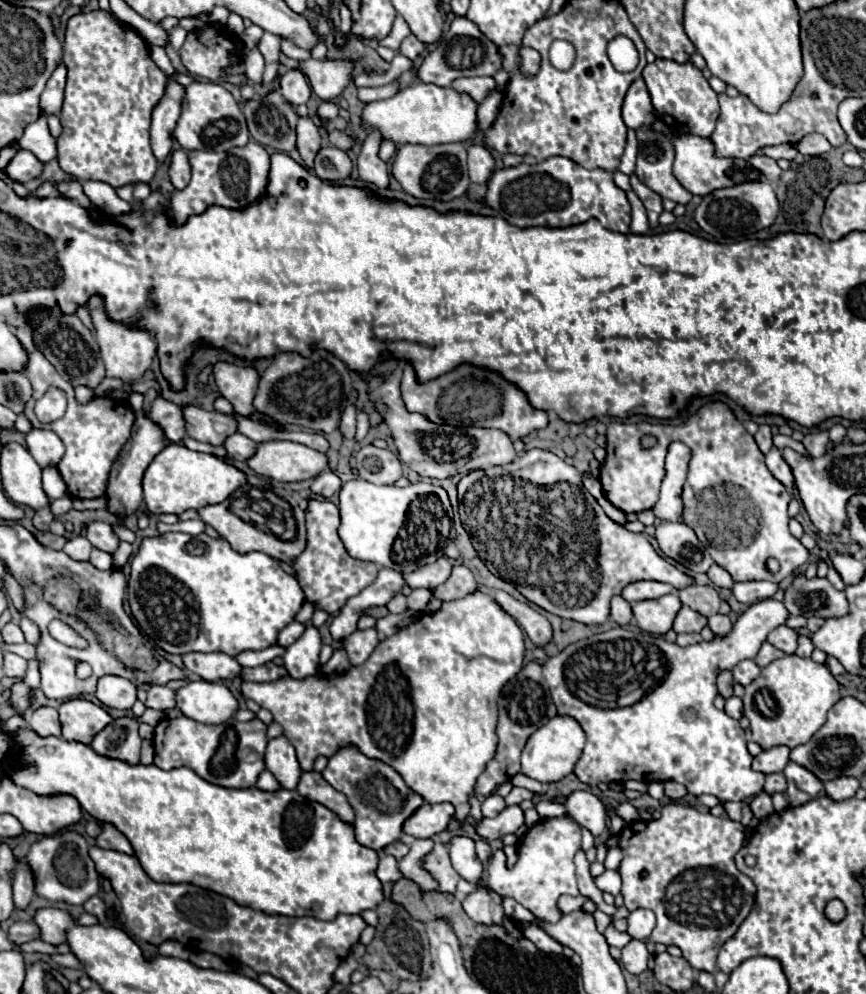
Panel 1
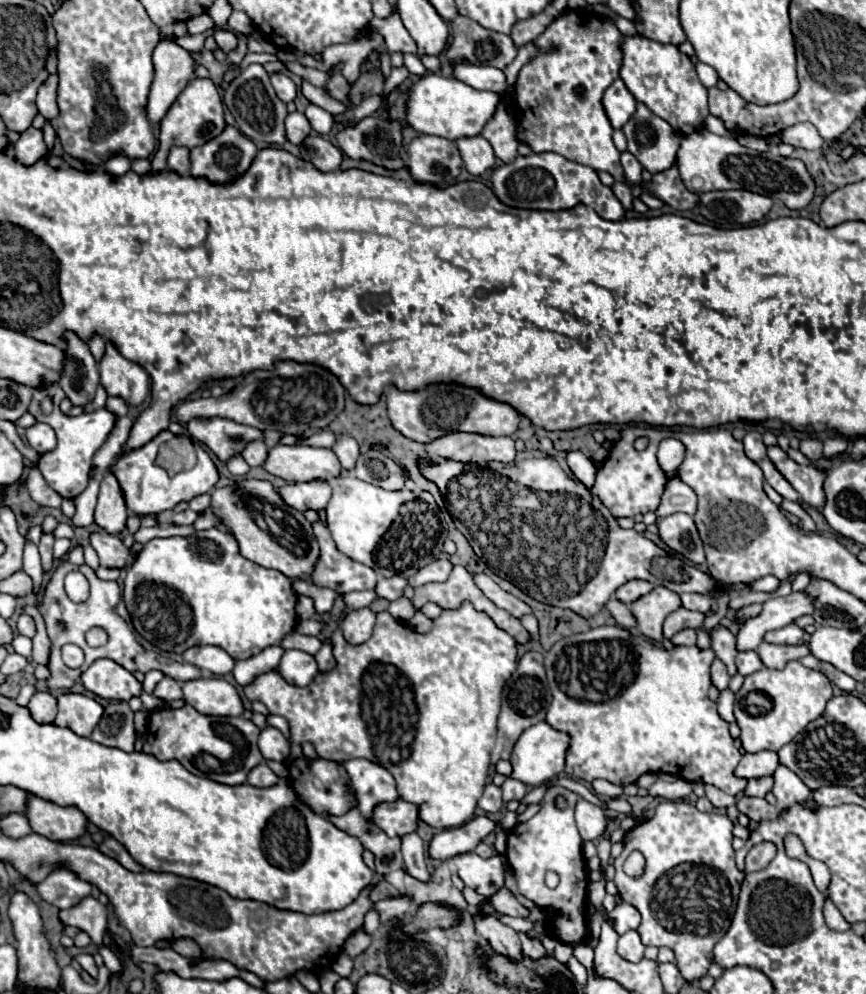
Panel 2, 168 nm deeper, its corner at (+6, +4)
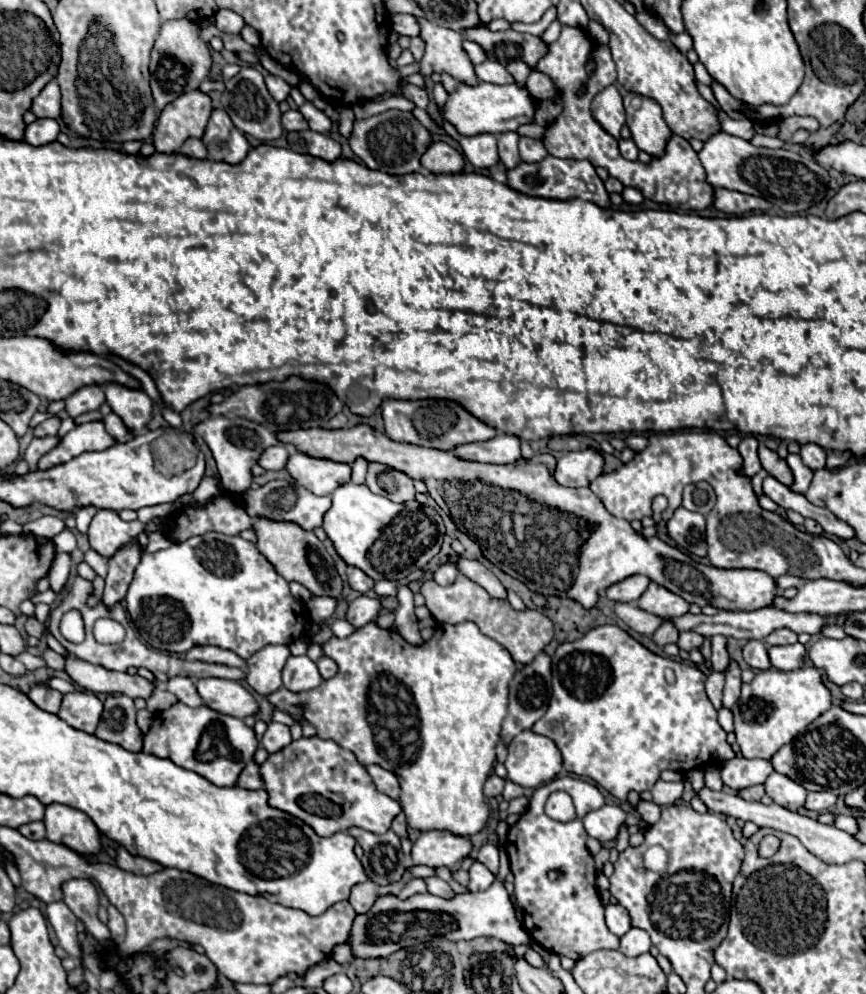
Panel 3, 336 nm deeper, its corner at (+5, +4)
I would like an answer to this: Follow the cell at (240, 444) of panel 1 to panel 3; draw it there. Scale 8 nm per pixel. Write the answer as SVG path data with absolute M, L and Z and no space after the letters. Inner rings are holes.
M283 444L271 446L259 458L259 466L263 466L265 470L283 470L287 464L287 458L289 458L289 450Z

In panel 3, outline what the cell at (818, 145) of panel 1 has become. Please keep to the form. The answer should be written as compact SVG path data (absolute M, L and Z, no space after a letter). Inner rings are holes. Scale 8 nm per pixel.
M791 116L791 118L783 118L779 122L779 138L783 142L787 142L793 132L797 132L799 128L805 128L809 132L815 132L819 128L819 122L815 122L815 118L807 118L807 116Z

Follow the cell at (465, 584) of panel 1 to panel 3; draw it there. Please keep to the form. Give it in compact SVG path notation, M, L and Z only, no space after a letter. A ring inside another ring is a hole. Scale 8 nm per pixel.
M459 574L457 582L451 586L439 586L435 580L425 580L421 584L421 594L425 596L425 606L435 616L437 622L447 622L447 624L459 624L467 620L475 622L485 636L497 640L519 664L531 662L535 654L543 652L543 648L551 642L555 634L555 626L551 618L531 608L517 612L517 624L515 624L515 610L509 606L507 600L491 598L479 584L471 582L463 574ZM515 626L517 626L517 632L515 632Z

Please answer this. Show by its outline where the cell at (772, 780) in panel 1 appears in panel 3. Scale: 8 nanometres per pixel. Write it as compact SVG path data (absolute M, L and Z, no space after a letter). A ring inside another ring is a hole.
M763 784L749 786L749 788L745 788L745 790L741 790L741 792L739 792L739 796L741 796L743 800L761 800L761 798L763 798L763 794L765 794Z

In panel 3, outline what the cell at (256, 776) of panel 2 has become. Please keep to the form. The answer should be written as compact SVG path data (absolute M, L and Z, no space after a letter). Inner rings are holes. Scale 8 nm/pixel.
M249 762L243 772L239 774L239 780L237 780L237 786L239 788L247 788L247 790L257 790L257 788L263 788L263 780L259 776L259 766L255 762Z

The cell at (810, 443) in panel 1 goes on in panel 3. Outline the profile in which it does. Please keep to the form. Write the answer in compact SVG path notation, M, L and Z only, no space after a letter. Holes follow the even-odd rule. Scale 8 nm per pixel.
M803 444L801 446L801 458L803 458L803 464L811 470L819 470L819 468L825 468L825 450L817 444Z

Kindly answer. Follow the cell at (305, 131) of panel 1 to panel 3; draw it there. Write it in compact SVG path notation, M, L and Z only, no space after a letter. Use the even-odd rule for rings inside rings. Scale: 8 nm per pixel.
M287 110L281 116L281 124L285 130L307 130L307 120L301 116L299 110Z

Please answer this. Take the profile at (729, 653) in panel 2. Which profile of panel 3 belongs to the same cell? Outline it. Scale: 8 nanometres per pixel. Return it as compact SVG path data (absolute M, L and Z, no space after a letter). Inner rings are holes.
M731 662L727 676L725 676L725 690L723 690L723 708L733 708L733 704L739 700L741 692L741 670L735 662Z

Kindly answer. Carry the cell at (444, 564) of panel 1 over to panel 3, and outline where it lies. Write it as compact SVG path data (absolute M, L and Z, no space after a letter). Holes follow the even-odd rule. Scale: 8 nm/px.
M441 564L435 572L433 572L433 580L441 586L449 586L453 584L457 578L457 568L451 566L451 564Z

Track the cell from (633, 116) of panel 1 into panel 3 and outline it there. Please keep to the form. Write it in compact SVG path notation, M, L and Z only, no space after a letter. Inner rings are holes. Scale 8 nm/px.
M607 86L591 102L591 116L613 138L619 138L621 126L625 124L625 108L623 108L621 100L623 98L621 98L619 88L617 86Z

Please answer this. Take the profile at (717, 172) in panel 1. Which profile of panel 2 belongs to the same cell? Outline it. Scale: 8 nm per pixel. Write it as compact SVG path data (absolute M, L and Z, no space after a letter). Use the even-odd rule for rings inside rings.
M706 128L690 136L682 136L676 154L676 166L684 186L694 192L710 190L750 190L770 198L782 200L788 208L806 208L814 196L814 182L806 172L806 166L794 158L782 158L776 152L756 152L740 146L734 138L716 136Z

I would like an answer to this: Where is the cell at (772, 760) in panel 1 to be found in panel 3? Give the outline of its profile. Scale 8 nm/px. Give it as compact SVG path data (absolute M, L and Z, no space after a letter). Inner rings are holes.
M735 756L721 764L721 778L735 792L739 792L747 786L763 784L771 772L773 772L771 762L763 760L763 758L747 760L743 756Z

